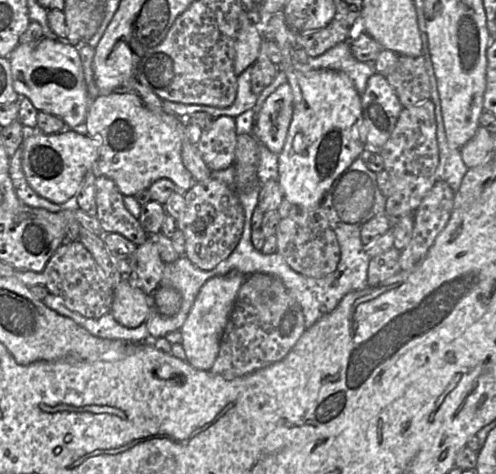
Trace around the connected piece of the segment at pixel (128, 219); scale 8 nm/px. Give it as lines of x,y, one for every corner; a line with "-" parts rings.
98,175
95,181
97,219
103,234
118,233
135,245
142,245
149,235
142,228
124,204
124,196
115,182
103,175

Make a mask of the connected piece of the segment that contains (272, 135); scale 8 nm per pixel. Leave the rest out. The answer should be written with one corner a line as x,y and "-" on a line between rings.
284,83
271,93
255,115
252,134
272,153
279,155
284,147
293,117
293,92

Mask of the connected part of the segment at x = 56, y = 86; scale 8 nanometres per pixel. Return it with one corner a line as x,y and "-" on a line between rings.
43,37
35,43
18,44
7,58
11,64
13,88
20,97
28,98
38,111
59,117
70,128
84,124
93,99
88,94
82,62
76,46

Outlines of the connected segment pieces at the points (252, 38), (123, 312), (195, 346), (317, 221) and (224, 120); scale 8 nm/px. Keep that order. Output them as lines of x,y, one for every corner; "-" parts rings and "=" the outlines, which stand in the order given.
245,17
245,25
241,27
235,44
234,72
237,76
256,63
261,42
261,26
=
124,277
114,289
111,314
126,328
137,328
146,322
150,311
150,299
142,290
130,285
=
231,270
225,276
209,279
200,289
194,304
180,329
186,361
198,370
209,371
217,358
220,342
229,321
239,289
246,279
245,274
=
292,205
288,215
281,218
276,231
277,252
296,272
312,278
323,278
337,268
340,246
328,224
321,206
304,208
=
230,116
214,118
210,126
202,130
197,149
211,171
225,170
234,166
237,135
235,118

